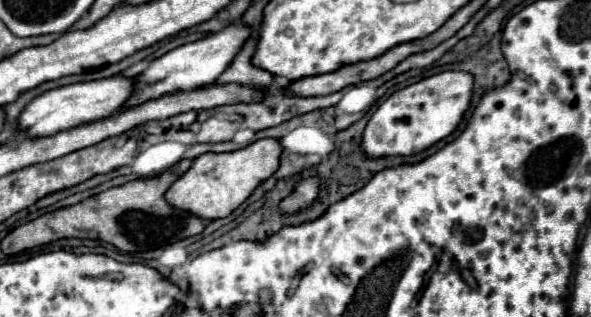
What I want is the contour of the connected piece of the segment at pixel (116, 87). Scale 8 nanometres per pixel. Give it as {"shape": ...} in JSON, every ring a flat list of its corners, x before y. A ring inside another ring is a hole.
{"shape":[[123,75,65,85,65,87,51,89,47,93,35,97,23,109,23,113,19,117,19,125,21,125,21,131,25,135,49,137,49,135,55,135,59,131,65,131,65,129,71,129,71,127,77,127,83,123,91,123,91,121,97,121,97,119,103,119,103,117,117,113,133,93,135,93,133,77,123,77]]}

